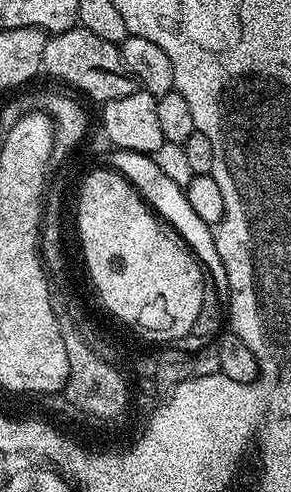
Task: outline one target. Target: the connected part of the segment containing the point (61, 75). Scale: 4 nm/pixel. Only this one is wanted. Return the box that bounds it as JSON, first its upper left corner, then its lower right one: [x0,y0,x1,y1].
[43,26,137,102]

